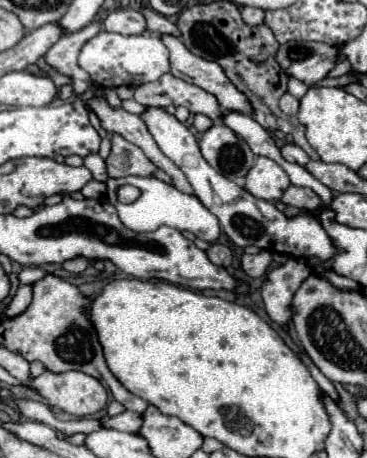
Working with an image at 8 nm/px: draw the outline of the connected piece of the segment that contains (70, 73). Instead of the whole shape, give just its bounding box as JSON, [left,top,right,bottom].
[45,23,101,95]

